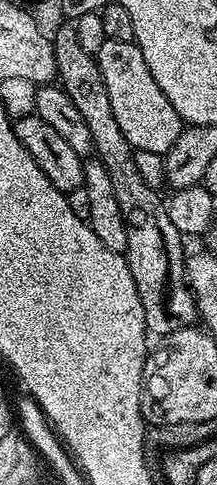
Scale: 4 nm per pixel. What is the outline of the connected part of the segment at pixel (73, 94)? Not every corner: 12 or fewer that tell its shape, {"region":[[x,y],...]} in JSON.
{"region":[[53,31],[58,86],[81,113],[125,221],[147,330],[196,322],[185,237],[137,169],[99,60]]}

